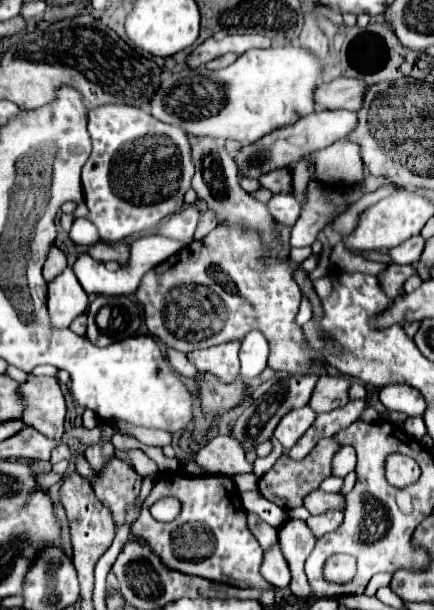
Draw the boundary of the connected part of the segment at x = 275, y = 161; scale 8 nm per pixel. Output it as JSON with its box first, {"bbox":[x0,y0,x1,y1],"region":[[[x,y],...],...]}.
{"bbox":[234,109,356,179],"region":[[[342,109],[340,111],[314,111],[314,113],[298,119],[294,125],[276,129],[254,143],[240,147],[234,161],[242,175],[258,179],[260,175],[264,175],[268,171],[288,167],[288,165],[308,157],[310,153],[320,151],[320,149],[332,145],[334,141],[348,137],[348,133],[350,133],[350,129],[354,129],[354,125],[356,125],[356,113],[342,111]]]}

